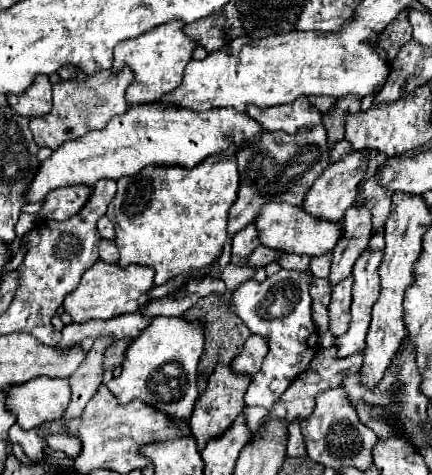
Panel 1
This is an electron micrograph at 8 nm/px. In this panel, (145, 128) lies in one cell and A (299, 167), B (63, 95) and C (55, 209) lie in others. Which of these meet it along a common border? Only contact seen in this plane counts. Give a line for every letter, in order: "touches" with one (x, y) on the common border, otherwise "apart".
A: touches (253, 144)
B: touches (91, 130)
C: touches (66, 185)

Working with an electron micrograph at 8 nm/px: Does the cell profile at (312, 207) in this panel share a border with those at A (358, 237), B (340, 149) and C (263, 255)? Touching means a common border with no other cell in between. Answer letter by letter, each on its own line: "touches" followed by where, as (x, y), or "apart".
A: touches (345, 212)
B: touches (343, 157)
C: apart

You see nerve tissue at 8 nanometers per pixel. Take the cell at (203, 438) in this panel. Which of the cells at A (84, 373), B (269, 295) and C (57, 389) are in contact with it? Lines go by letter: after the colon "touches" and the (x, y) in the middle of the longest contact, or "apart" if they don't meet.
A: apart
B: touches (245, 392)
C: apart

